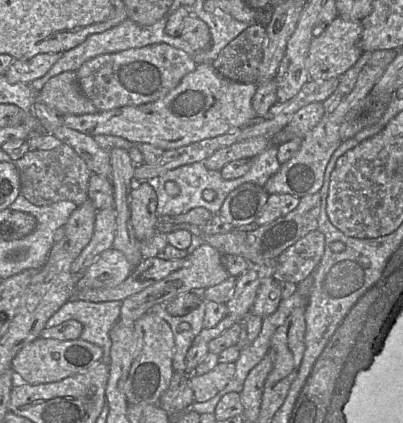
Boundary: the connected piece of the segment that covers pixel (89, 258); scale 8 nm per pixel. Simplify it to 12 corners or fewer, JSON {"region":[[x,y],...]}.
{"region":[[115,207],[97,211],[93,236],[71,265],[78,278],[116,233]]}

